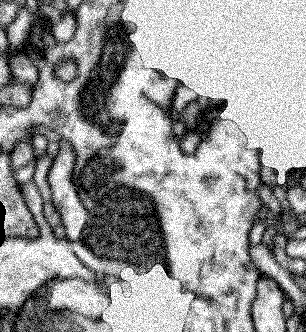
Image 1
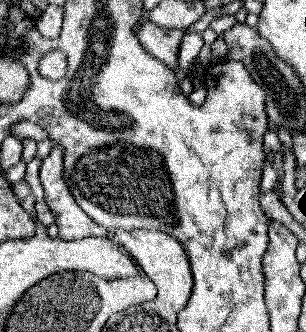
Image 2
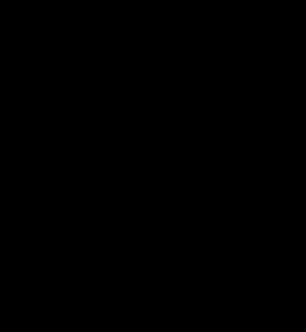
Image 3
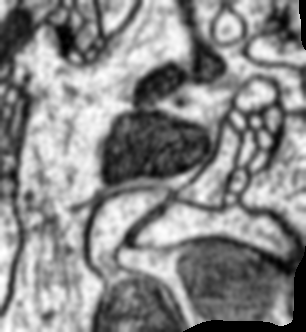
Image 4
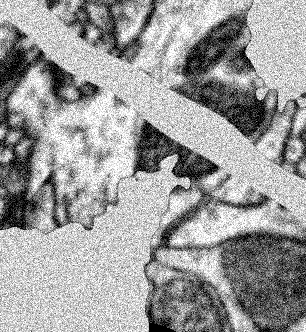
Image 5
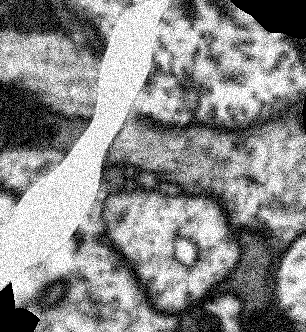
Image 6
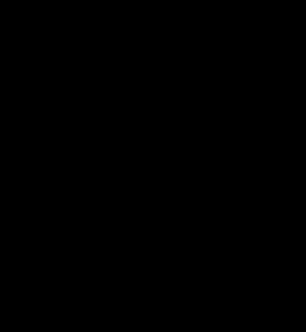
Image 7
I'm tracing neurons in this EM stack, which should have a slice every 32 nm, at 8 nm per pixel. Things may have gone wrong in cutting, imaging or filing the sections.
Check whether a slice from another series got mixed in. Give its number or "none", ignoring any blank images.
6

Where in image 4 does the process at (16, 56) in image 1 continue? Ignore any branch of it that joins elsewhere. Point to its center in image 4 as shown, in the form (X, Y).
(269, 49)

